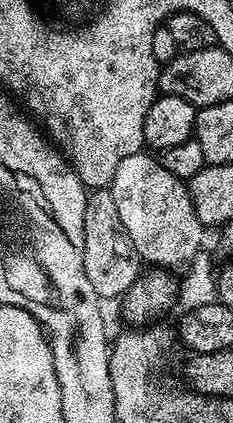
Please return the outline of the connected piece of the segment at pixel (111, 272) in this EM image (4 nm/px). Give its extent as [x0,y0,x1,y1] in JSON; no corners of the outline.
[83,189,141,301]

